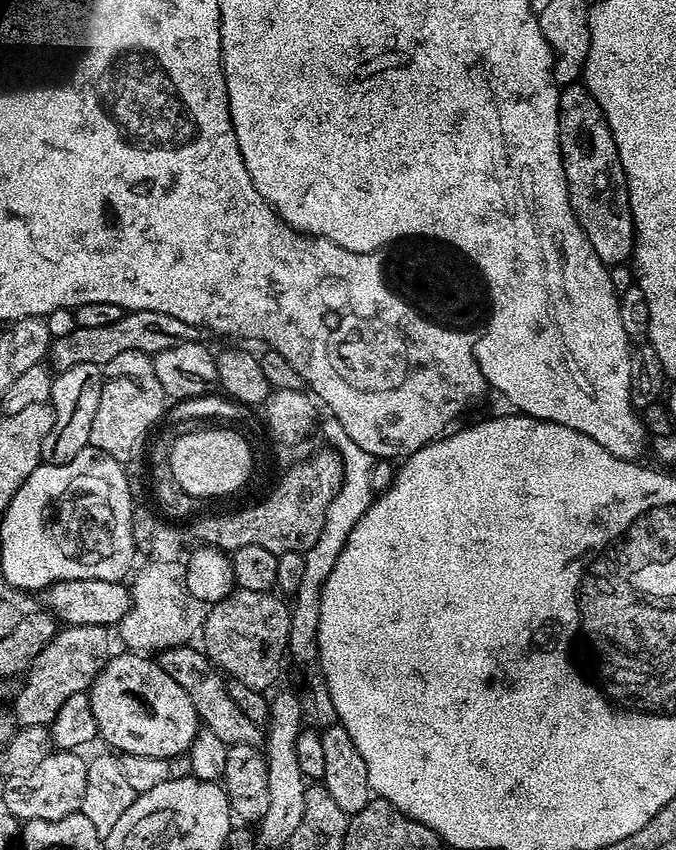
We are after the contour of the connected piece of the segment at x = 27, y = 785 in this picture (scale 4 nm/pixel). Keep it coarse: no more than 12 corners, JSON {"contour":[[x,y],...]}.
{"contour":[[52,750],[13,776],[3,811],[20,822],[81,811],[89,761]]}

